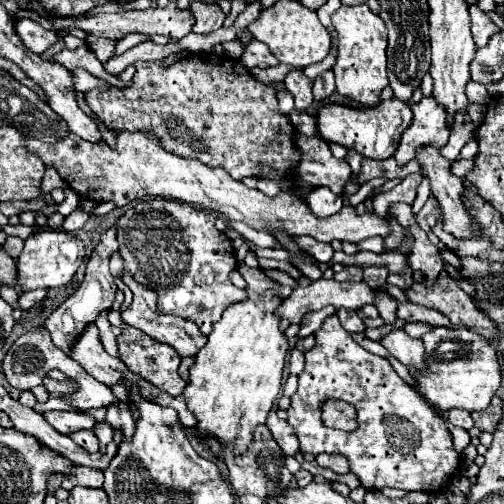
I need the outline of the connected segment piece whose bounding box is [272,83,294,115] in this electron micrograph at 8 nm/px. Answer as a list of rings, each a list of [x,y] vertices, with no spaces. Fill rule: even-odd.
[[[272,83],[272,85],[276,85],[276,87],[278,87],[280,111],[284,111],[286,115],[290,115],[290,111],[294,109],[294,97],[292,97],[292,93],[288,93],[288,91],[284,89],[284,85],[282,85],[282,83]]]

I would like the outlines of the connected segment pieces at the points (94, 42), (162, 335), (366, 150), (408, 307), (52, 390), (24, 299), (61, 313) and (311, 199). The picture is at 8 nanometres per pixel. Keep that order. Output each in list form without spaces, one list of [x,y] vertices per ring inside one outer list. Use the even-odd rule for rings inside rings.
[[[88,37],[86,43],[102,63],[114,55],[114,47],[117,44],[117,42],[104,37]]]
[[[124,271],[122,281],[124,281],[124,283],[132,289],[132,293],[134,293],[132,305],[130,305],[126,311],[122,311],[122,319],[124,319],[126,323],[130,323],[132,327],[144,331],[146,335],[154,337],[156,341],[162,341],[162,343],[172,345],[172,347],[178,351],[180,357],[188,357],[188,355],[194,357],[207,343],[207,336],[204,335],[204,333],[200,333],[200,329],[196,329],[196,323],[186,321],[186,319],[180,319],[180,317],[162,317],[162,315],[156,315],[156,309],[154,309],[154,307],[156,307],[156,297],[154,297],[154,293],[152,293],[150,289],[146,289],[144,285],[136,283],[136,281],[130,277],[128,271]]]
[[[388,99],[374,107],[348,107],[340,103],[328,103],[316,115],[316,129],[324,141],[340,143],[348,149],[358,151],[364,157],[380,161],[392,157],[392,153],[400,143],[400,135],[410,125],[410,121],[412,121],[410,105],[398,99]]]
[[[398,303],[398,313],[396,313],[400,319],[404,319],[406,323],[410,321],[424,321],[424,323],[430,323],[430,325],[442,325],[442,327],[452,327],[450,321],[434,311],[434,309],[428,309],[428,307],[420,307],[420,305],[414,305],[414,303]]]
[[[48,375],[44,377],[42,385],[48,389],[50,397],[66,397],[66,395],[76,393],[76,389],[78,389],[76,381],[72,381],[72,379],[68,379],[68,381],[56,381],[56,379],[48,377]]]
[[[38,289],[38,291],[26,291],[26,293],[22,293],[18,297],[18,305],[20,305],[22,311],[26,311],[26,309],[34,307],[40,299],[44,299],[44,295],[46,295],[46,291],[42,291],[42,289]]]
[[[110,227],[110,229],[102,235],[98,247],[94,249],[94,253],[92,253],[92,257],[90,257],[90,261],[88,261],[86,277],[84,277],[82,285],[80,285],[80,287],[46,319],[46,323],[44,323],[44,327],[50,331],[52,341],[54,341],[56,347],[68,349],[68,347],[72,345],[72,341],[84,331],[84,327],[98,317],[100,311],[112,307],[112,301],[114,301],[114,295],[116,295],[118,287],[116,287],[116,283],[114,283],[114,277],[110,275],[108,263],[110,263],[110,257],[112,257],[116,251],[118,251],[116,227]]]
[[[314,187],[308,195],[304,195],[304,201],[312,213],[316,213],[316,217],[330,217],[344,207],[342,197],[334,195],[328,187]]]

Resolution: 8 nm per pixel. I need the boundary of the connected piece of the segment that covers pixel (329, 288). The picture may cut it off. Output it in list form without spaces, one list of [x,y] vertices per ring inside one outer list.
[[[318,279],[306,287],[296,287],[290,297],[282,299],[276,315],[280,319],[288,319],[290,323],[300,323],[306,311],[316,311],[326,305],[334,305],[336,309],[360,309],[364,303],[374,301],[374,289],[364,281],[360,283],[338,283],[334,279]]]

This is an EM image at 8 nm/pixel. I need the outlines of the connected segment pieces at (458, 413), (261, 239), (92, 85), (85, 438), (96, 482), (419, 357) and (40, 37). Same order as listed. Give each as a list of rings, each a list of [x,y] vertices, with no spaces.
[[[452,409],[446,413],[448,419],[456,425],[456,427],[462,427],[462,429],[470,429],[474,423],[472,423],[472,417],[468,411],[462,411],[462,409]]]
[[[229,219],[229,223],[234,230],[259,247],[273,248],[276,245],[275,238],[269,233],[256,231],[245,223],[232,221],[231,219]]]
[[[74,69],[72,75],[74,75],[74,87],[76,87],[76,91],[82,91],[82,93],[86,93],[88,89],[102,89],[102,87],[110,89],[110,87],[112,87],[108,81],[98,79],[98,77],[90,75],[90,73],[84,71],[84,69]]]
[[[90,429],[74,431],[74,433],[70,433],[70,439],[74,443],[78,443],[80,447],[84,447],[88,453],[96,453],[98,451],[98,439],[96,439],[96,435]]]
[[[74,467],[70,475],[66,475],[66,479],[62,481],[62,487],[64,489],[74,489],[76,485],[82,485],[82,487],[102,487],[104,483],[104,475],[100,469],[94,469],[94,467]]]
[[[392,331],[380,341],[404,367],[424,369],[424,343],[412,339],[406,331]]]
[[[30,19],[14,21],[14,29],[16,29],[16,35],[20,37],[20,41],[26,45],[26,49],[30,49],[32,53],[42,53],[52,43],[58,41],[56,31],[46,31],[46,29],[42,29],[38,23],[34,23]]]

